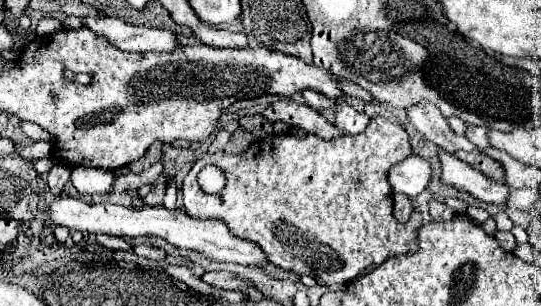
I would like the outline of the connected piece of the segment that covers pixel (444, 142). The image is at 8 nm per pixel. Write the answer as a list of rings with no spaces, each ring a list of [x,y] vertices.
[[[423,101],[415,107],[409,107],[407,109],[409,113],[409,121],[415,125],[415,129],[429,141],[433,141],[437,147],[441,147],[443,151],[447,153],[455,153],[459,149],[463,151],[477,151],[477,147],[467,139],[467,137],[461,137],[461,135],[455,135],[447,123],[447,119],[441,115],[441,111]]]

